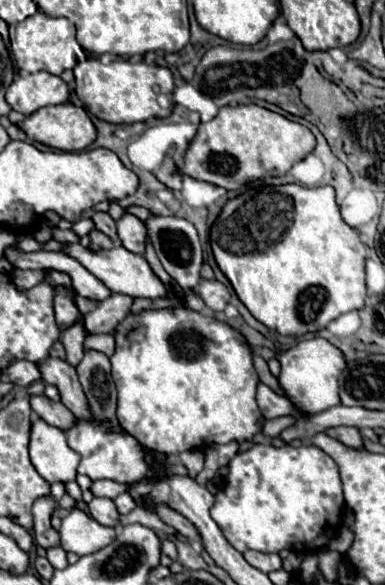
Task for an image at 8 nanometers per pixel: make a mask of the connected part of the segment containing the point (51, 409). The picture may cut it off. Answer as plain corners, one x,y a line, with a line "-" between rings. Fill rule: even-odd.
30,397
30,405
48,425
54,425
62,431
68,431
72,425
76,425
76,417
72,417
62,403
54,403
48,397

